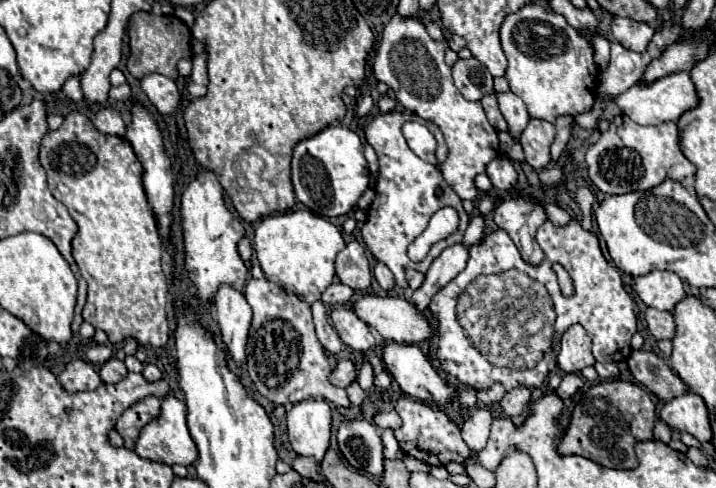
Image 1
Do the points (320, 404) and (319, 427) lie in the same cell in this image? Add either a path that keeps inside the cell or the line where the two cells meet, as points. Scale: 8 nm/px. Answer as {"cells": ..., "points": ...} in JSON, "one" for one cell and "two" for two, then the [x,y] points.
{"cells":"one","points":[[320,416]]}

